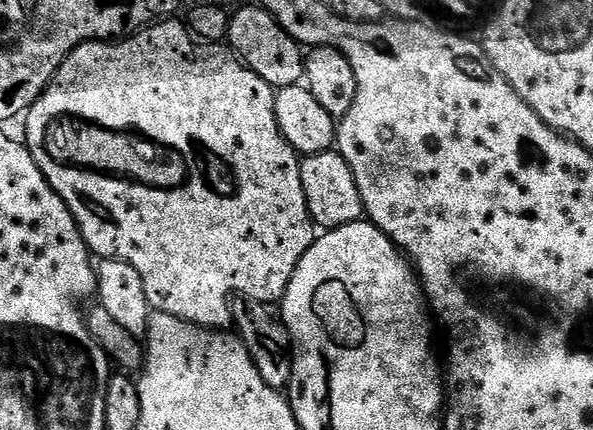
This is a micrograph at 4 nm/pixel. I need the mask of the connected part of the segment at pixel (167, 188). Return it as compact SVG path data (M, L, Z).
M164 18L159 22L153 22L139 30L133 31L127 38L120 38L115 42L79 44L79 46L64 59L62 66L56 71L56 76L48 84L48 87L45 88L42 95L32 103L32 107L28 109L26 119L23 121L23 123L25 122L25 137L23 136L23 139L28 145L28 149L34 158L34 162L42 170L44 177L47 178L48 185L60 195L62 202L66 202L70 214L76 219L76 225L80 227L82 238L88 243L89 253L95 254L97 257L106 260L121 260L130 266L134 266L134 270L138 270L138 278L142 278L142 290L146 290L149 309L165 312L179 320L197 324L199 328L224 330L232 324L230 301L235 296L250 300L258 300L260 303L269 306L283 301L286 290L290 286L290 278L294 274L298 262L304 257L309 246L311 246L318 238L318 229L312 222L312 215L308 212L306 198L304 197L304 191L302 190L302 174L300 173L301 157L287 142L285 142L284 135L280 132L280 127L276 121L276 92L274 89L266 82L262 82L262 78L258 78L258 74L254 74L248 69L248 67L244 65L243 60L233 55L223 43L209 44L207 42L197 42L192 33L188 31L187 27L185 27L181 21L179 24L178 21L179 19L176 18Z

